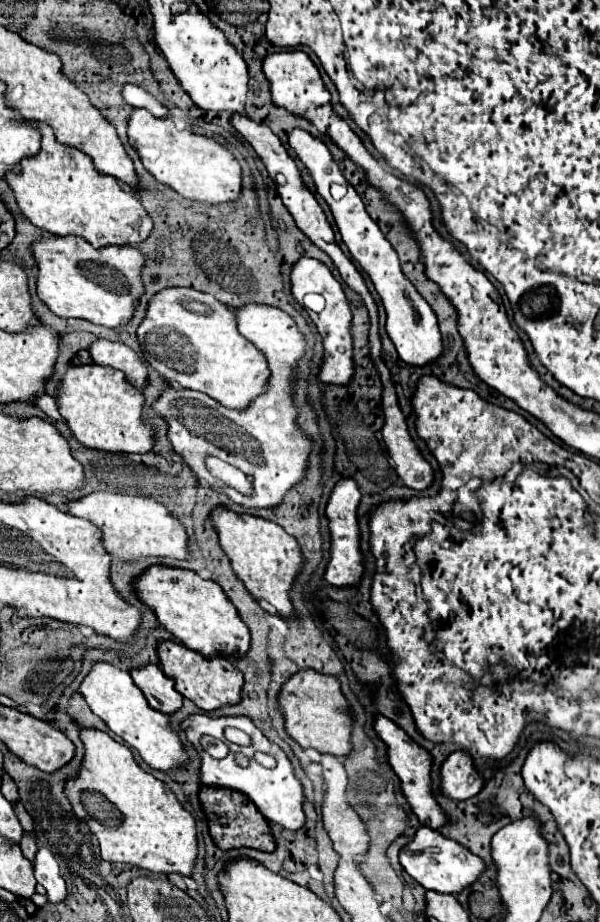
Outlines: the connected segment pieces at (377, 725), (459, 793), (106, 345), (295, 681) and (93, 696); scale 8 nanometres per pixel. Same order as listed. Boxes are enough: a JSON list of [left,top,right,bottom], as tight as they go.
[[374,714,446,830],[440,752,482,800],[88,338,146,388],[278,668,350,756],[80,660,188,772]]

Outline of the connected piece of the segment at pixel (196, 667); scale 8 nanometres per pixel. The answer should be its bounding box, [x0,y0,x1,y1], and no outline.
[156,640,242,710]

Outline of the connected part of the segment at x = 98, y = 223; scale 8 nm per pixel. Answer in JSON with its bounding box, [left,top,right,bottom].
[4,126,152,246]

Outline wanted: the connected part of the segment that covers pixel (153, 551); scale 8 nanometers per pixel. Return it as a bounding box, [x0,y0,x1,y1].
[66,492,188,560]

